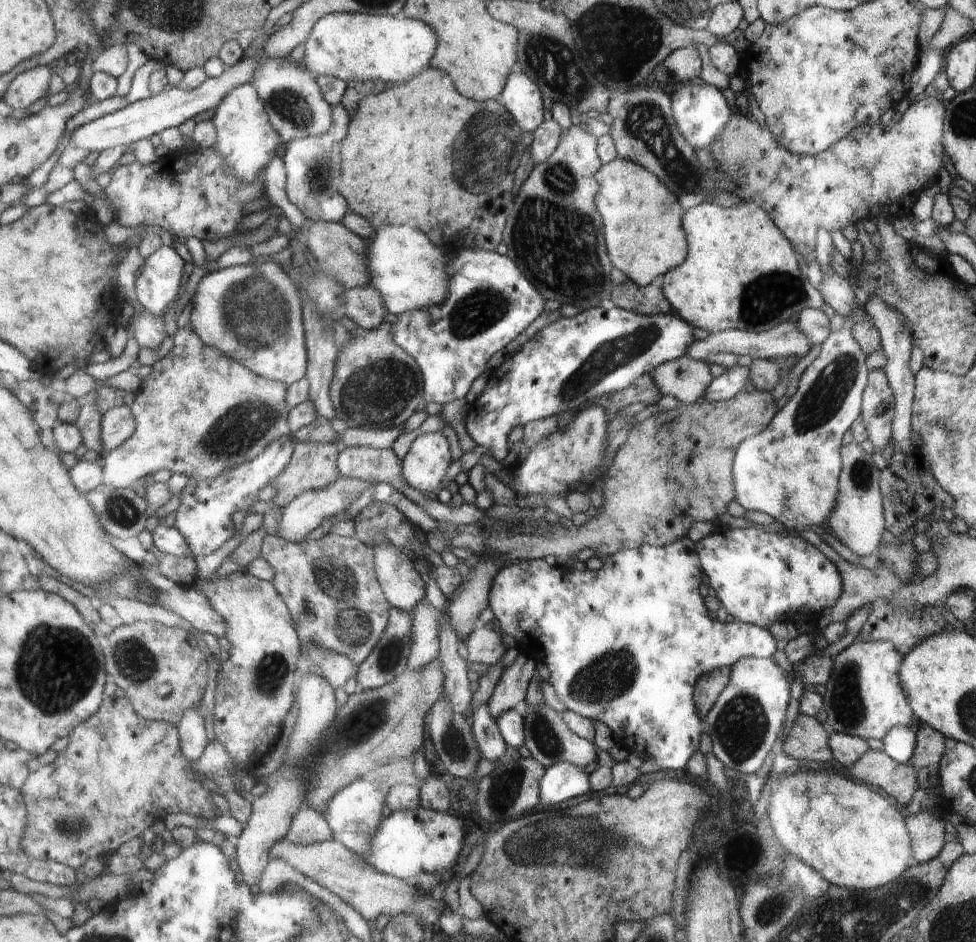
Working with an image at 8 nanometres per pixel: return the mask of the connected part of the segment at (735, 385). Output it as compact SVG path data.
M734 365L724 374L713 378L712 384L704 394L707 401L725 401L733 399L734 396L744 391L744 384L749 379L750 372L748 367Z

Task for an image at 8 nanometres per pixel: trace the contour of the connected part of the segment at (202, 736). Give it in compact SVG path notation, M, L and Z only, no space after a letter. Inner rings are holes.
M192 709L179 724L185 757L192 762L200 760L208 748L208 728L206 718L198 709Z

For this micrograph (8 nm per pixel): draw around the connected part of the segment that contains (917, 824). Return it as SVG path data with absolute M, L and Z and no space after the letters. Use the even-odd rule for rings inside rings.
M921 810L913 815L907 814L909 835L913 839L913 858L918 863L928 863L936 858L944 844L944 820L940 822L932 811Z

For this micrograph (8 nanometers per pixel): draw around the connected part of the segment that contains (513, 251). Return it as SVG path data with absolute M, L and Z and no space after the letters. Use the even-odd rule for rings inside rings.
M578 125L560 135L556 150L531 171L528 180L520 186L510 212L510 224L506 224L506 248L510 260L534 284L546 298L560 304L589 308L612 294L612 261L608 258L608 245L604 244L602 218L594 206L594 196L600 190L596 174L601 170L601 157L597 152L597 138Z

